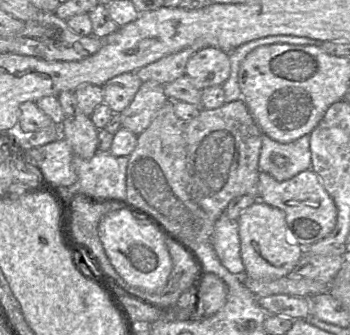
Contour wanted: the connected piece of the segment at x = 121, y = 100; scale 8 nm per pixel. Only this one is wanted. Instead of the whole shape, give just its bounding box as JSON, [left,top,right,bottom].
[103,73,142,114]

